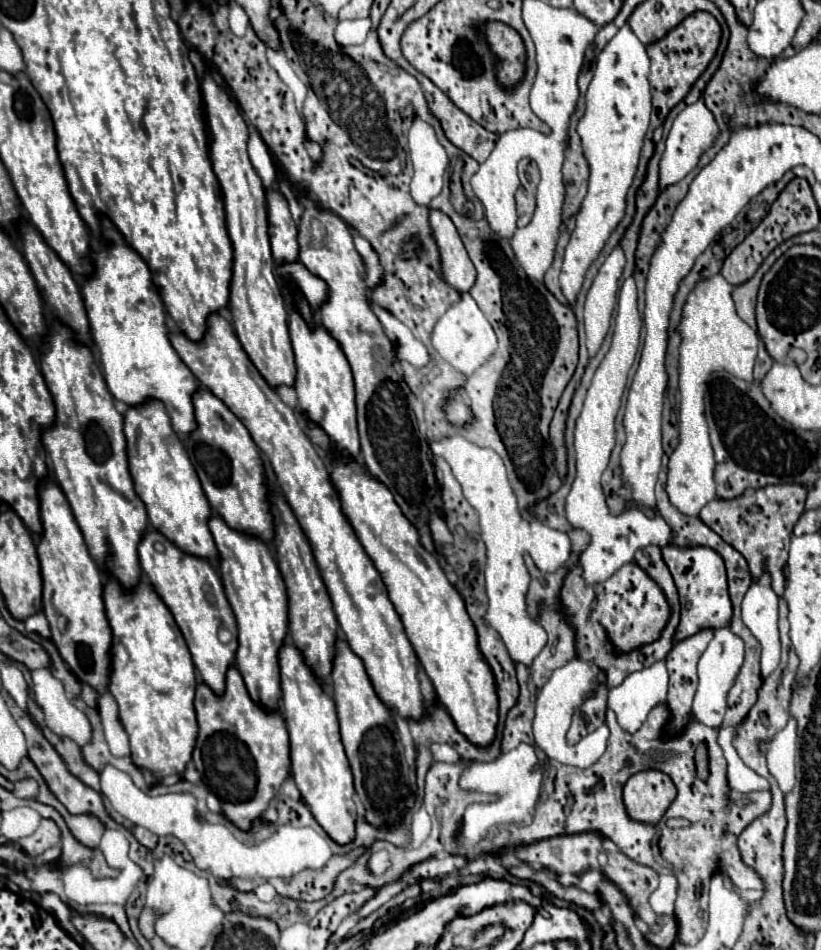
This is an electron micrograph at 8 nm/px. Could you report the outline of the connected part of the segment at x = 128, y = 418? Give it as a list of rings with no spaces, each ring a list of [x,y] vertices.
[[[151,400],[129,408],[125,414],[123,430],[127,438],[129,470],[135,482],[135,492],[147,508],[149,524],[153,530],[167,536],[183,552],[205,558],[209,562],[217,562],[219,552],[215,548],[215,540],[211,540],[211,530],[207,528],[207,520],[213,514],[211,506],[207,504],[207,496],[203,496],[195,468],[181,440],[173,432],[171,418],[167,416],[163,404]]]

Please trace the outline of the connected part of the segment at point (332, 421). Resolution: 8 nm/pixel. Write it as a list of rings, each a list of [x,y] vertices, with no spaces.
[[[289,312],[289,332],[297,364],[295,392],[299,404],[295,412],[299,416],[307,416],[307,420],[315,420],[315,424],[319,424],[319,428],[323,428],[323,432],[327,432],[327,436],[331,436],[331,440],[343,448],[343,456],[359,456],[361,448],[357,432],[355,384],[343,350],[323,326],[311,330],[297,312]]]

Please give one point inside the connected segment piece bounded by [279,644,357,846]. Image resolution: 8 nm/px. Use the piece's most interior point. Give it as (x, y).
(321, 771)

